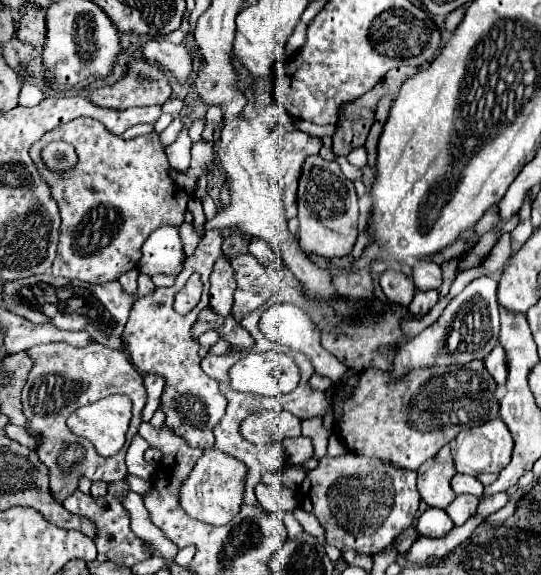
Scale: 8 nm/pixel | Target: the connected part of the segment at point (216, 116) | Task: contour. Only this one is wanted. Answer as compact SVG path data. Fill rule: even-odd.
M211 106L209 108L209 120L207 120L207 130L203 130L203 134L201 134L201 140L193 146L193 158L191 158L191 166L189 166L189 170L187 172L177 172L177 170L173 170L171 168L171 164L169 164L169 160L167 160L167 156L165 156L165 146L161 144L161 140L159 140L159 134L157 132L149 132L149 134L145 134L145 136L139 136L139 138L135 138L135 140L129 140L129 142L125 142L121 136L117 136L117 134L113 134L113 132L109 132L101 122L97 122L97 120L93 120L93 118L77 118L77 120L73 120L73 122L67 122L65 126L59 126L57 130L51 130L49 134L45 134L43 136L43 140L39 140L37 142L37 146L33 146L33 150L31 152L39 152L41 148L45 148L47 146L47 142L55 142L55 140L63 140L63 142L69 142L75 150L77 150L77 158L79 158L79 162L77 162L77 166L73 168L73 170L69 170L69 184L67 184L67 190L63 190L63 194L53 194L55 198L57 198L57 202L61 200L61 196L65 198L65 202L59 202L59 206L61 206L61 218L63 218L63 224L61 224L61 240L59 240L59 254L57 254L57 258L55 258L55 262L53 262L53 274L55 276L63 276L63 278L69 278L69 280L83 280L83 282L93 282L93 284L101 284L101 282L109 282L109 280L117 280L121 274L125 274L127 270L131 270L133 266L137 266L137 262L139 262L139 258L141 258L141 246L143 246L143 242L145 242L145 238L157 228L157 226L163 226L163 222L183 222L183 214L185 214L185 210L187 210L187 202L189 202L189 194L191 194L191 198L193 198L193 192L195 192L195 184L197 184L197 180L199 180L199 176L201 174L207 174L207 170L209 170L209 164L213 162L213 156L215 156L215 142L213 142L213 132L215 132L215 128L221 124L221 110L217 110L217 106ZM177 178L189 178L189 194L177 184ZM73 186L75 186L75 202L67 202L69 198L71 198L71 192L73 192Z

